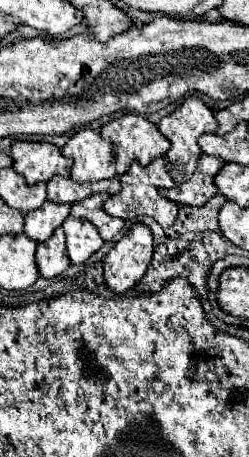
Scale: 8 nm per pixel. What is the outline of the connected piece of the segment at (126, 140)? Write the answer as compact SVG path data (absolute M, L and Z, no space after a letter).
M125 113L109 121L101 129L101 137L107 137L113 143L119 177L129 171L133 161L149 165L151 159L165 155L171 147L169 139L163 137L153 123L135 113Z

